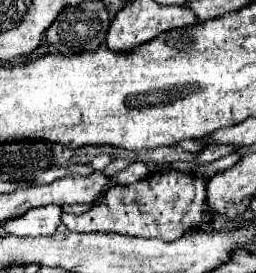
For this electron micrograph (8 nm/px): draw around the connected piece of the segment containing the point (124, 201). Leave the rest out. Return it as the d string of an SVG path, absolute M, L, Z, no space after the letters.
M162 169L148 179L140 179L130 185L114 185L104 195L102 203L82 215L62 215L62 223L74 233L118 233L130 237L156 237L162 241L174 241L210 223L210 211L206 203L206 183L198 183L196 175L180 173L174 169Z

